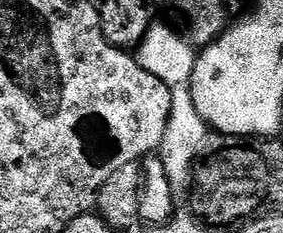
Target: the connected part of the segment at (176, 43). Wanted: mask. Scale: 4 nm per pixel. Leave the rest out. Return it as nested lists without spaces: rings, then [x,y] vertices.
[[[150,26],[141,37],[135,48],[135,58],[147,73],[159,77],[163,85],[171,93],[171,113],[167,121],[167,129],[163,133],[163,141],[159,148],[159,158],[167,169],[167,177],[174,181],[188,180],[199,153],[199,145],[207,132],[205,118],[195,109],[195,101],[191,97],[191,77],[197,64],[198,52],[192,42],[184,34],[172,31],[169,27]]]

